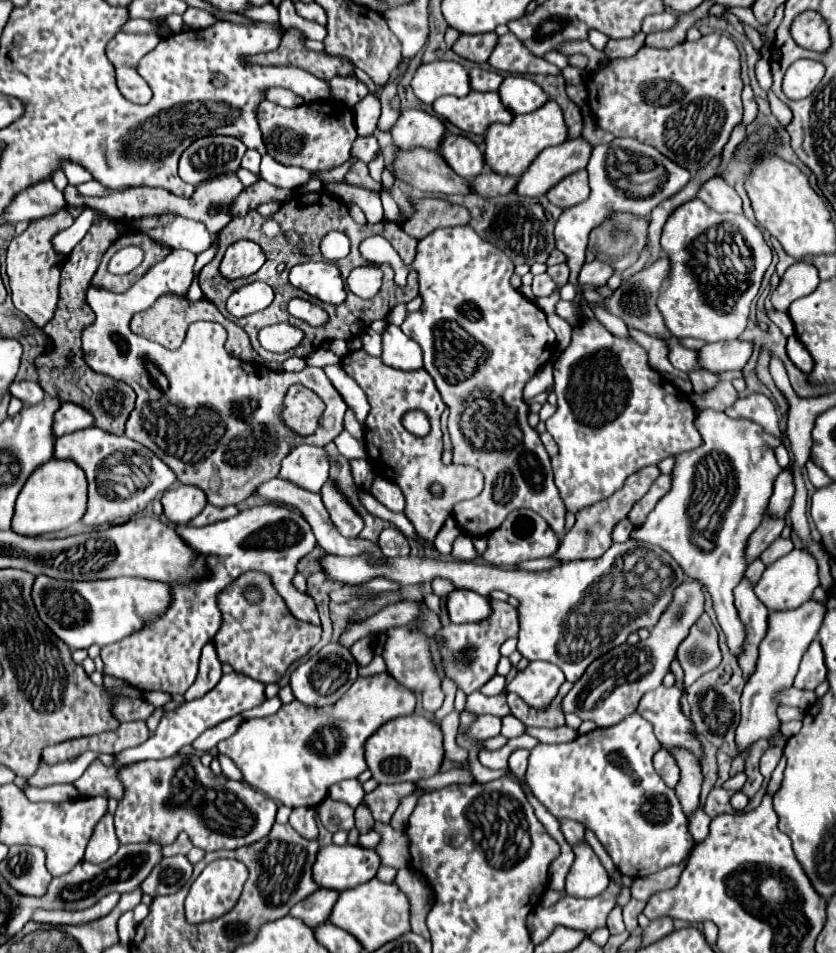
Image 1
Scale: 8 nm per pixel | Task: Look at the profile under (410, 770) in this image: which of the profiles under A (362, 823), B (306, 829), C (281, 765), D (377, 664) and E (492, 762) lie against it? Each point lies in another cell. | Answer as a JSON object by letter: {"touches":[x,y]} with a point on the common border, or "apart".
{"A":"apart","B":"apart","C":{"touches":[376,730]},"D":"apart","E":"apart"}

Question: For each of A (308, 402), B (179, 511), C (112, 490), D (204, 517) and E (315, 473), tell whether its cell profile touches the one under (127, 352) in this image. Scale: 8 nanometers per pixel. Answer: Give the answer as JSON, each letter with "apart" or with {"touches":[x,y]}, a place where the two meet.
{"A":{"touches":[283,409]},"B":{"touches":[198,488]},"C":{"touches":[156,455]},"D":{"touches":[221,506]},"E":{"touches":[294,448]}}

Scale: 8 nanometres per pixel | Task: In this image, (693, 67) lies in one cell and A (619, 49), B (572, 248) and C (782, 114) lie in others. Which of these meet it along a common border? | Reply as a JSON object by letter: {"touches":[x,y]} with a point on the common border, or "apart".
{"A":{"touches":[628,56]},"B":{"touches":[658,152]},"C":"apart"}

